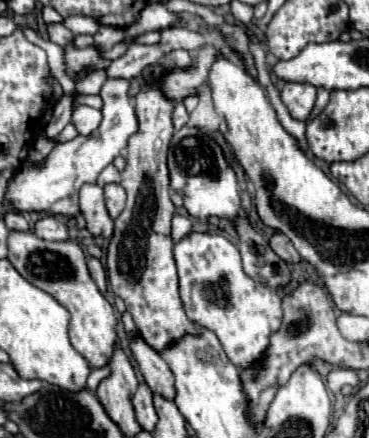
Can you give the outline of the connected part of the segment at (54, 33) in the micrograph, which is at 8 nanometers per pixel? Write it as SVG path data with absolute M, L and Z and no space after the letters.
M47 24L47 34L49 34L49 40L59 46L69 44L73 40L73 34L63 24Z

